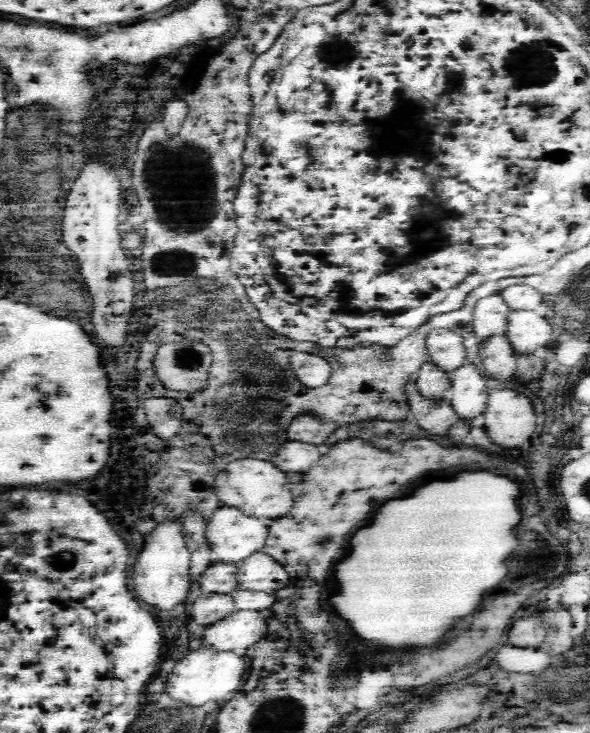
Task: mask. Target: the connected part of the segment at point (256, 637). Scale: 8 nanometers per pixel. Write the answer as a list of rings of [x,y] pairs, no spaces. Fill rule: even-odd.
[[[236,610],[228,618],[206,628],[200,646],[232,650],[240,656],[246,656],[248,648],[260,642],[266,632],[266,620],[256,610]]]

